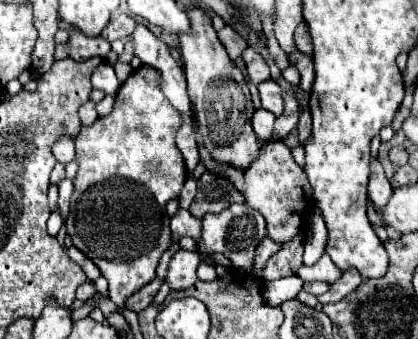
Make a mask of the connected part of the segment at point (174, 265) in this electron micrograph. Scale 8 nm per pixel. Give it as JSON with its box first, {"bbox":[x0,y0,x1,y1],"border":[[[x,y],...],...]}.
{"bbox":[165,249,199,291],"border":[[[179,249],[171,263],[169,263],[169,271],[165,277],[165,283],[169,285],[169,289],[177,291],[177,289],[187,289],[197,281],[197,265],[199,265],[199,255],[195,251],[183,251]]]}

